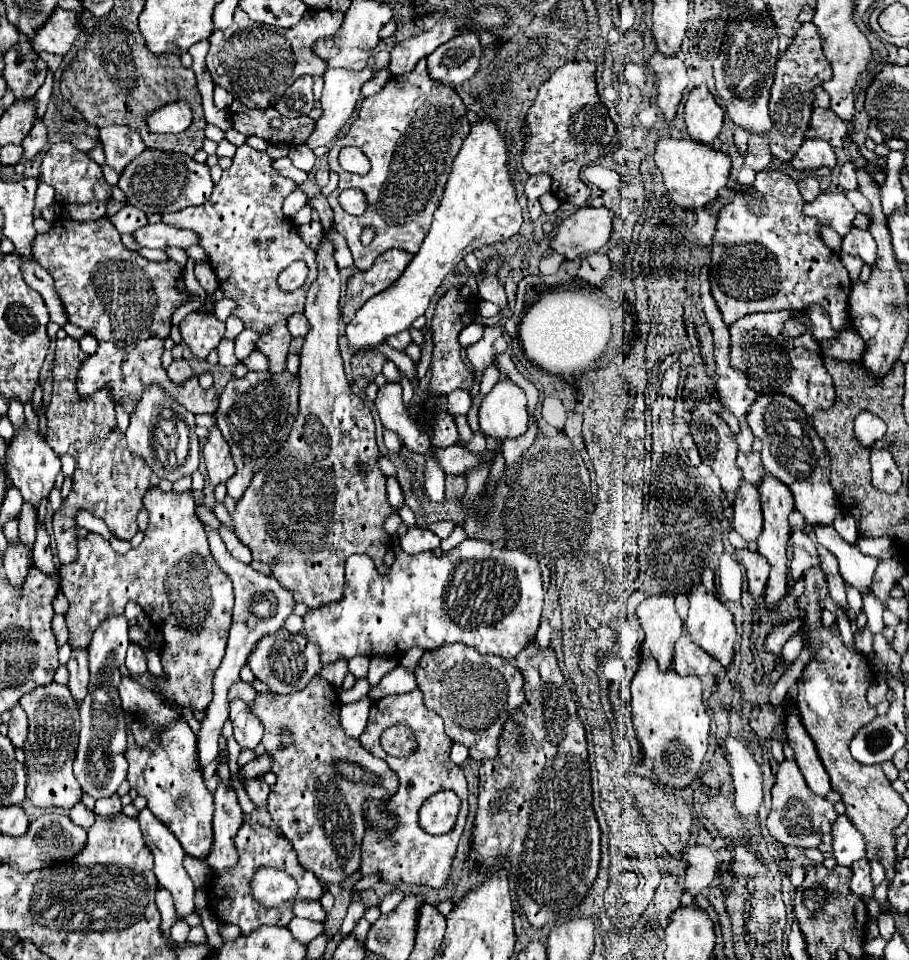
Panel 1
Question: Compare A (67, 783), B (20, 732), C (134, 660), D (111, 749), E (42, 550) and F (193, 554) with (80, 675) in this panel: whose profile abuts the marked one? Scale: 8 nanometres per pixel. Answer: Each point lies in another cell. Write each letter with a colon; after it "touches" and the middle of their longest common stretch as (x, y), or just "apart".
A: touches (72, 695)
B: apart
C: apart
D: touches (89, 676)
E: apart
F: touches (79, 648)

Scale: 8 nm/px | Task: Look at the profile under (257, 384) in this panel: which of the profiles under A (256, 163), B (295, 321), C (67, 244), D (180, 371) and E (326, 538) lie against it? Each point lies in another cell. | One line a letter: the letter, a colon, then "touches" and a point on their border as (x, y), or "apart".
A: touches (276, 373)
B: apart
C: touches (217, 406)
D: apart
E: touches (282, 445)

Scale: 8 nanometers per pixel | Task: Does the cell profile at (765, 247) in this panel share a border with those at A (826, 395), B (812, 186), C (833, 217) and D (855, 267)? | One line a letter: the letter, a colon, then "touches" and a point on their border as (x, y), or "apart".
A: touches (765, 311)
B: touches (800, 193)
C: touches (809, 216)
D: touches (846, 269)

